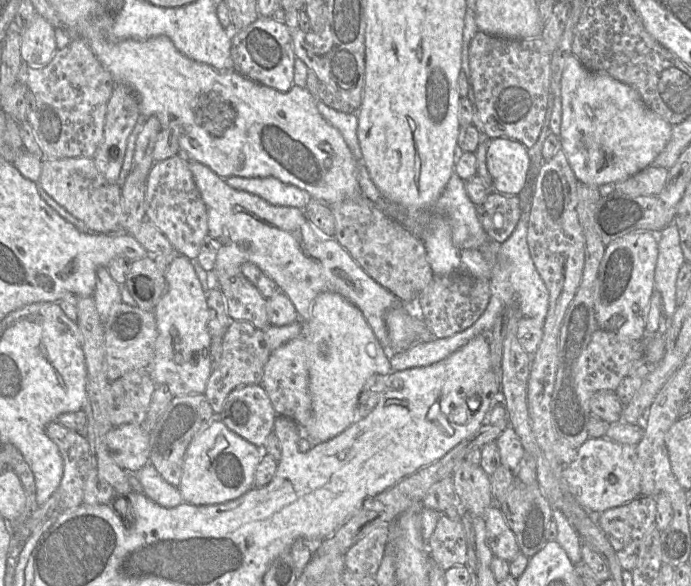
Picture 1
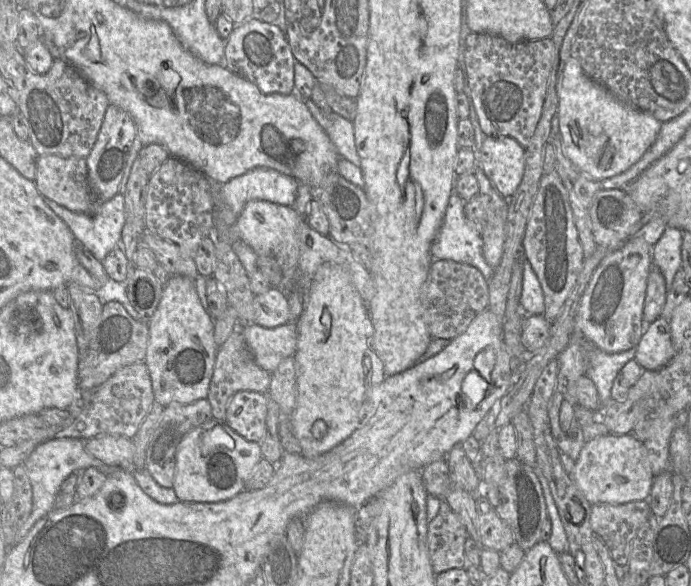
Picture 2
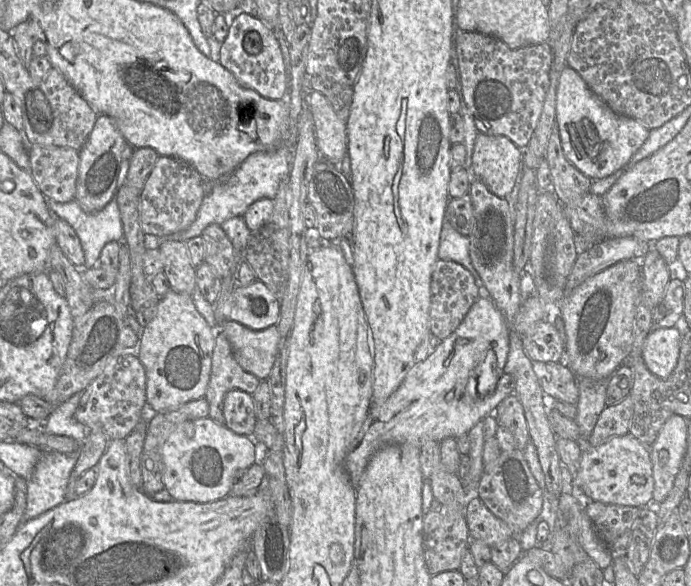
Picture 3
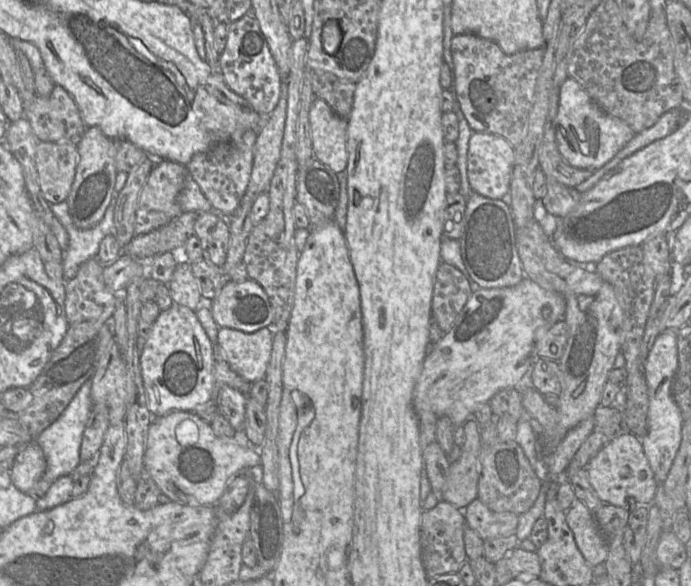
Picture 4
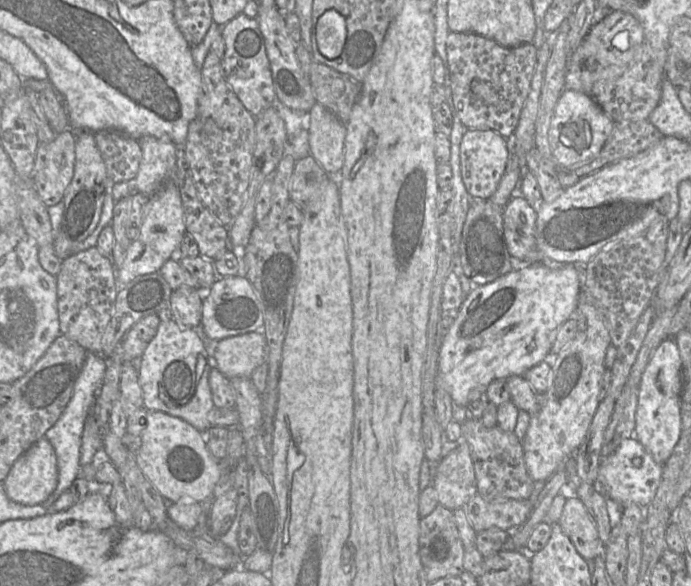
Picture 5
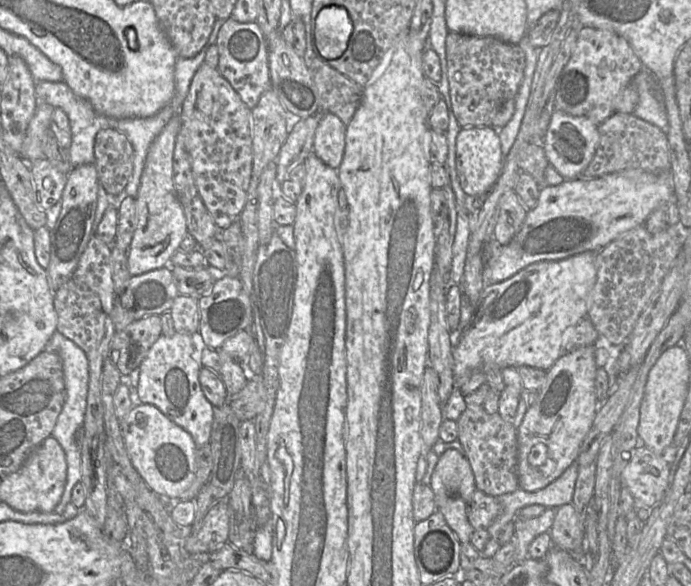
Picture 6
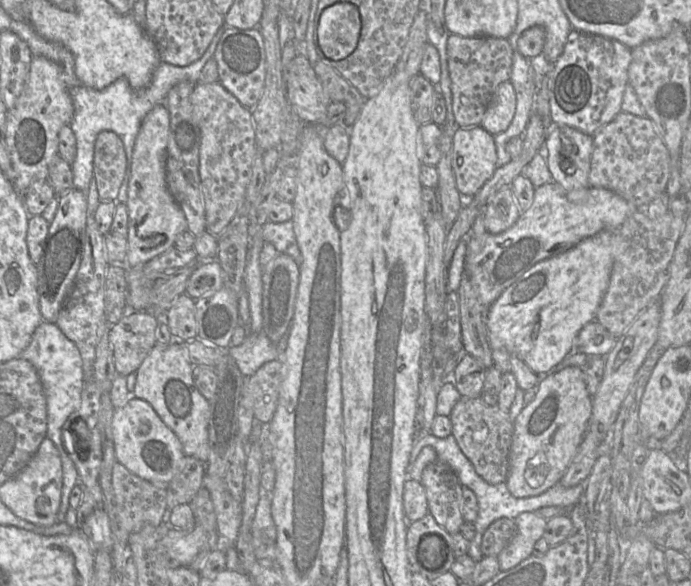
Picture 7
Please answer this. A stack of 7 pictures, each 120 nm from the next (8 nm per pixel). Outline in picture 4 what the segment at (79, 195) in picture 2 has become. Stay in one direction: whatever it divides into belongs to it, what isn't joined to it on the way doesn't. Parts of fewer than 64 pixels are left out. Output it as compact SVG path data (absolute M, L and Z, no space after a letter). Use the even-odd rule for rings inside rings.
M40 141L35 157L42 195L50 204L66 201L76 174L77 145Z

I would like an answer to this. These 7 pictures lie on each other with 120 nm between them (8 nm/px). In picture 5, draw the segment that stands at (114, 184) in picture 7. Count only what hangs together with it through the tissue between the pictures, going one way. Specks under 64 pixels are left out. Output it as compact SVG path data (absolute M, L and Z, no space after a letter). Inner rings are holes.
M114 130L95 132L94 137L110 181L134 179L142 159L138 140Z

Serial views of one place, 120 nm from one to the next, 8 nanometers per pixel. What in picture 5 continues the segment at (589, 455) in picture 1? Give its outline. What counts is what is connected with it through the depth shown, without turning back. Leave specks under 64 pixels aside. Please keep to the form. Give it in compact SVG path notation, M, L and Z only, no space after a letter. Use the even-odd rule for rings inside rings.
M627 438L612 455L600 460L598 476L593 486L605 500L609 498L617 503L632 501L639 506L648 506L656 495L663 466L654 461L638 440Z

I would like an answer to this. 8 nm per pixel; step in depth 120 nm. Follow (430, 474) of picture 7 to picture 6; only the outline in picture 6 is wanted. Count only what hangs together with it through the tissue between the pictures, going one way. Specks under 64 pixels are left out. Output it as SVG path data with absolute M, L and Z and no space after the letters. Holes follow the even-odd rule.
M438 496L435 497L435 504L460 543L470 543L474 528L467 518L466 501L458 496Z

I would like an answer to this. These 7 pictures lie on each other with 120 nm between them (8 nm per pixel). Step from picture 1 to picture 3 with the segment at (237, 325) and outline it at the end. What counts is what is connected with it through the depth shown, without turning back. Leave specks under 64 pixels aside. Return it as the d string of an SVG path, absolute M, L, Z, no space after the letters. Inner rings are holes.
M218 328L212 354L210 380L204 397L209 405L208 417L218 424L225 425L223 414L225 394L234 389L252 394L260 381L241 368L233 355L229 341Z

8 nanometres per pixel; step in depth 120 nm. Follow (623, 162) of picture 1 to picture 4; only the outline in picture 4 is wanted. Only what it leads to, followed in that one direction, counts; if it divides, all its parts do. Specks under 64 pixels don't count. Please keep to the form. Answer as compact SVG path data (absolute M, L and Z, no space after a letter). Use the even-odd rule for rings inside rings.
M567 77L562 83L559 89L556 141L560 154L571 166L598 170L624 148L635 134L626 122L603 111L576 80Z

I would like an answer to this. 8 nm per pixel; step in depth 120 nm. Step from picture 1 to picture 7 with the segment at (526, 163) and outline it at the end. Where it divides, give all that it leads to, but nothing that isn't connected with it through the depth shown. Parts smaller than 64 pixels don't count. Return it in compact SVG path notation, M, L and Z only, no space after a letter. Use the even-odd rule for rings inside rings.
M481 126L458 128L452 142L452 169L460 194L474 196L497 169L494 135Z

